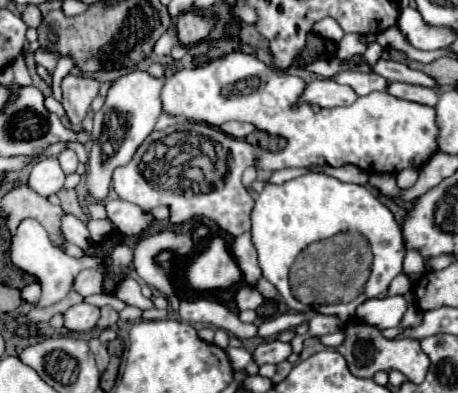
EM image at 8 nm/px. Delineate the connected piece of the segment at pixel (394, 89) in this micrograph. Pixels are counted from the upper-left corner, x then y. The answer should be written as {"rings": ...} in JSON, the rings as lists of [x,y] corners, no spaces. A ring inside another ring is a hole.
{"rings":[[[388,82],[388,92],[396,98],[404,98],[404,100],[412,100],[412,102],[428,104],[428,106],[436,106],[438,102],[436,92],[426,86],[416,86],[406,82]]]}

